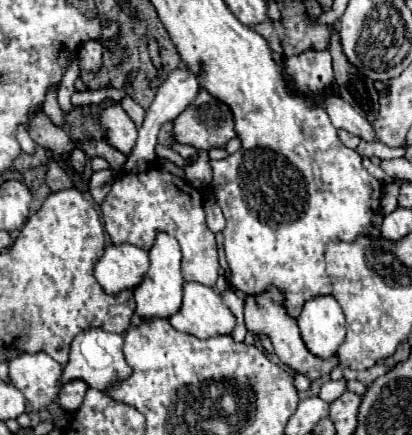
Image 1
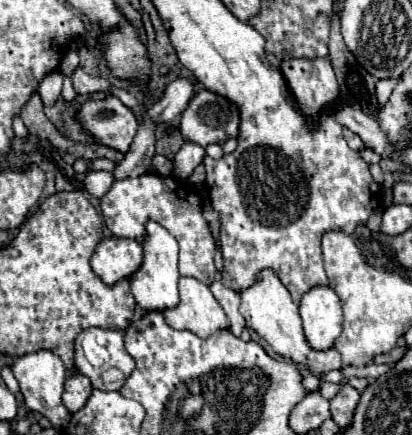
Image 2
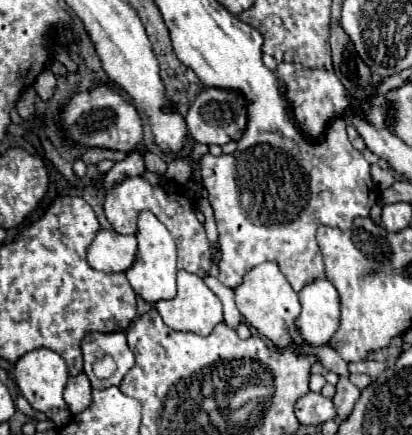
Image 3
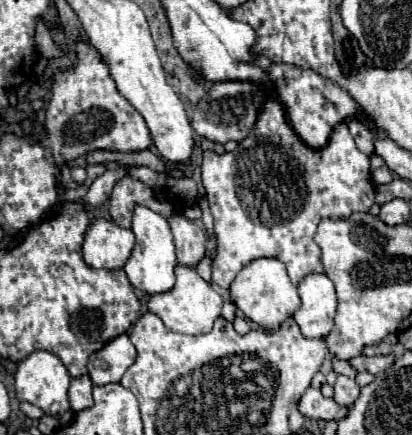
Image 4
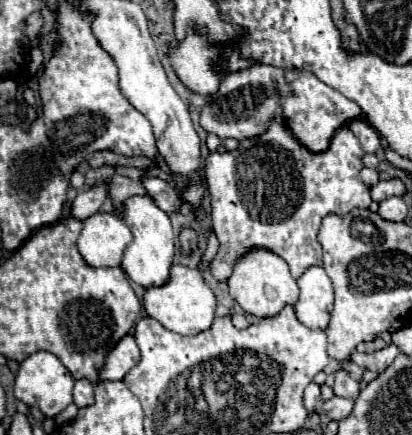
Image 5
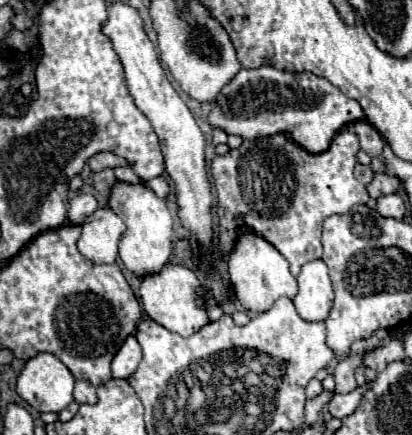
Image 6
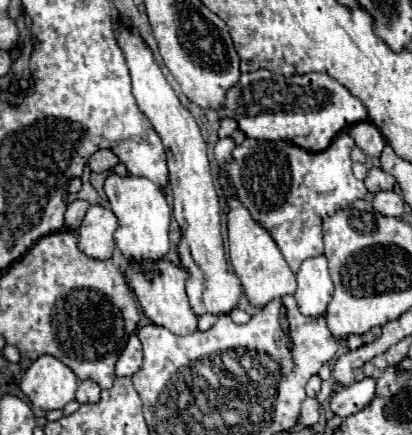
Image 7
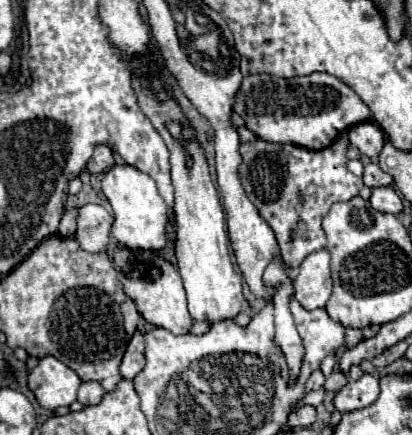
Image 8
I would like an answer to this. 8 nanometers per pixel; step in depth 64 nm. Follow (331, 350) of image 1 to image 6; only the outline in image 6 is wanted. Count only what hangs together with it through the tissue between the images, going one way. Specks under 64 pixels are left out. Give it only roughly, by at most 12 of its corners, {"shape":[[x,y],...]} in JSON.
{"shape":[[324,260],[298,274],[296,312],[308,322],[328,318],[334,292]]}

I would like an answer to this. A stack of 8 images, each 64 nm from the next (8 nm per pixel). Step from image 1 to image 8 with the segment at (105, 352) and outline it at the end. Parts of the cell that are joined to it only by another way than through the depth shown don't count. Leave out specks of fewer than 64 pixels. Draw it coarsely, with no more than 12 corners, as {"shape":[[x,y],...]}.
{"shape":[[132,336],[120,364],[120,374],[134,380],[144,368],[144,336]]}

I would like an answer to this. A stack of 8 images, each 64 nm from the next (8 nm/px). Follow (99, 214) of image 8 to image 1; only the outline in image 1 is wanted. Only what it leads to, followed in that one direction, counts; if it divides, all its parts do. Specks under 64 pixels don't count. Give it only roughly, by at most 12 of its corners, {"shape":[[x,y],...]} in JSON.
{"shape":[[108,244],[94,276],[108,294],[136,288],[148,254]]}

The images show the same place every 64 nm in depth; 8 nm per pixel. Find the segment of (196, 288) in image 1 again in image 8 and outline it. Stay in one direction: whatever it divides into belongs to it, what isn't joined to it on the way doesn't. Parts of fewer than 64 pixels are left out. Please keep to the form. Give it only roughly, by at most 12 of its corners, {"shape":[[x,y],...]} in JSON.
{"shape":[[114,248],[124,294],[148,324],[188,334],[180,272],[154,250]]}

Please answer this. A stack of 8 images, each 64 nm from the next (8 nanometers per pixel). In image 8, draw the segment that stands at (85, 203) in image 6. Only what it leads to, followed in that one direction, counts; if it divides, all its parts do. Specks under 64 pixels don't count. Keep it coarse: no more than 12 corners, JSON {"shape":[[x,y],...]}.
{"shape":[[76,208],[66,212],[58,226],[58,236],[74,236]]}

